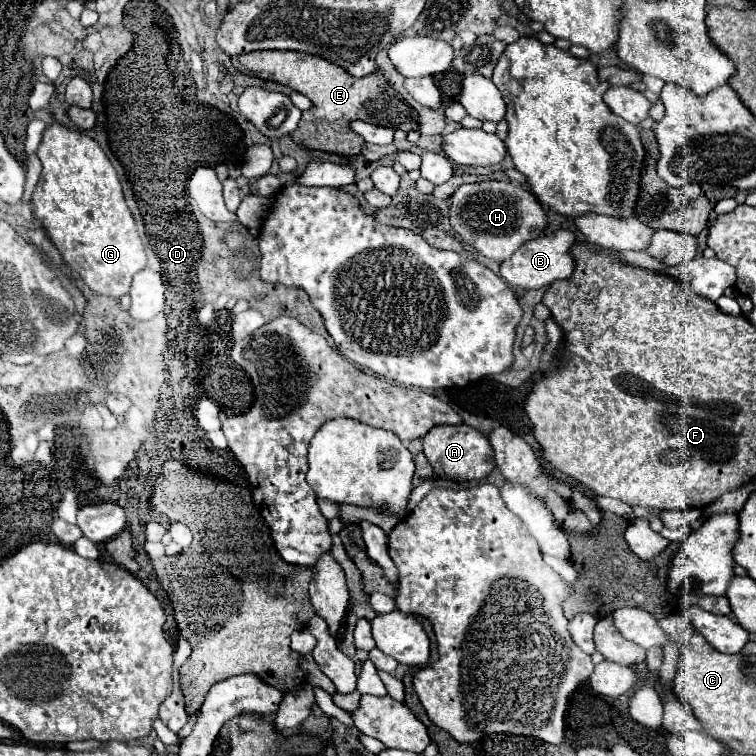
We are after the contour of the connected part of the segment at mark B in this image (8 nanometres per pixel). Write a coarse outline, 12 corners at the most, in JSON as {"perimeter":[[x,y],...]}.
{"perimeter":[[574,233],[528,241],[500,277],[512,287],[540,289],[574,269]]}

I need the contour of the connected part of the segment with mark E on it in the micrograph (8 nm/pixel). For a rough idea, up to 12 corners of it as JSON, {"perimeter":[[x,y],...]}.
{"perimeter":[[310,55],[310,101],[292,139],[354,161],[348,123],[412,131],[384,75],[356,79]]}

